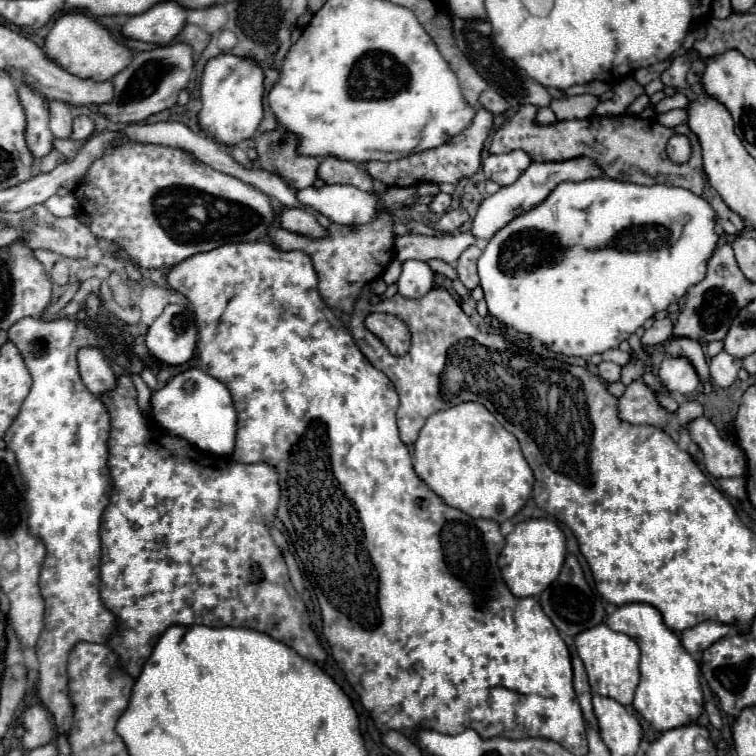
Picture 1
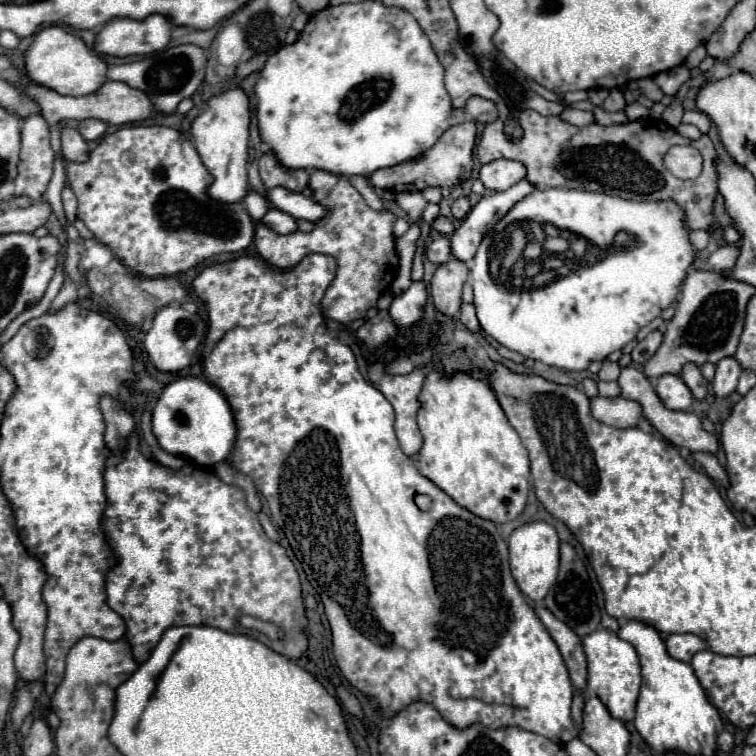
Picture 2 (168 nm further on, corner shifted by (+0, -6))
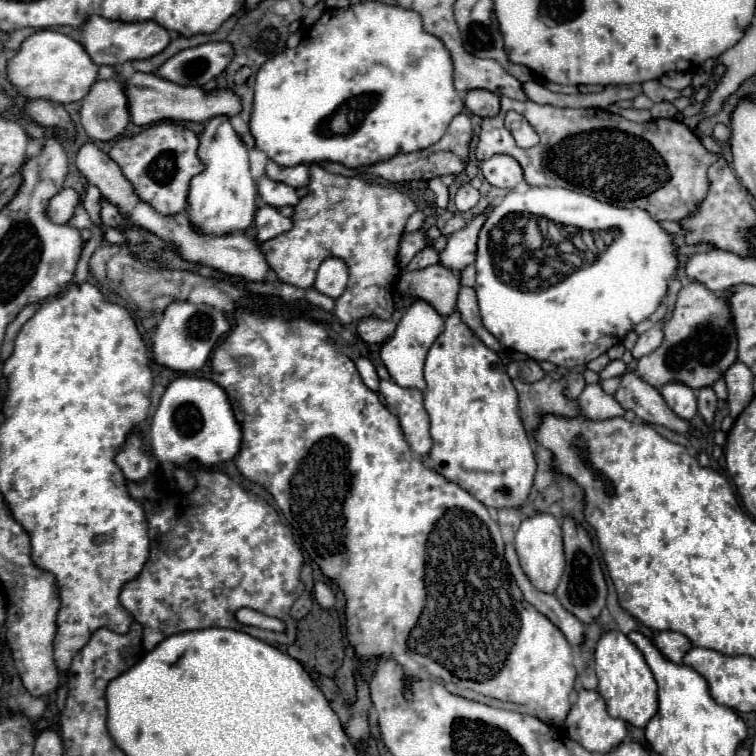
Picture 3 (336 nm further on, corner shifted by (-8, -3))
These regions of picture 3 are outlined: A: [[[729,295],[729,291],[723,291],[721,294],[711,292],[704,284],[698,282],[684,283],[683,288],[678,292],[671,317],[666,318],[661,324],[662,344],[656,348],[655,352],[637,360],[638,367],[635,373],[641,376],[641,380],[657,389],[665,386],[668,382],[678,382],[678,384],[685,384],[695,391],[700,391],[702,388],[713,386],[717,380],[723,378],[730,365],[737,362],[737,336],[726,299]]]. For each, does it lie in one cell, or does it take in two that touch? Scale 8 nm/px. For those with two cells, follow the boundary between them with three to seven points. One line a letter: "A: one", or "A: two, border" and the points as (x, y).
A: one

